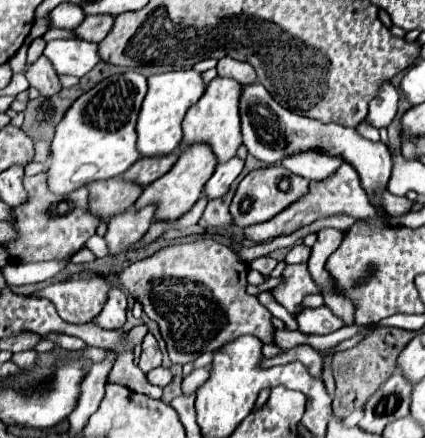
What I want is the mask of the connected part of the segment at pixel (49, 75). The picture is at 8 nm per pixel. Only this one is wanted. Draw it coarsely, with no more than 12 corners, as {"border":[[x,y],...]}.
{"border":[[40,57],[26,79],[40,95],[52,97],[62,89],[58,75]]}

